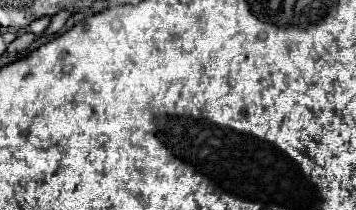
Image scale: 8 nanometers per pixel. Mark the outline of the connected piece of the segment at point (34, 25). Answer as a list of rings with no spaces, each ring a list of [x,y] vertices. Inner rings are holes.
[[[42,17],[40,19],[37,19],[37,20],[33,21],[27,27],[23,28],[21,30],[21,34],[25,33],[27,31],[31,31],[35,35],[39,35],[39,34],[43,33],[47,29],[47,27],[50,24],[50,21],[51,21],[50,17]],[[30,26],[31,26],[31,30],[30,30]]]

